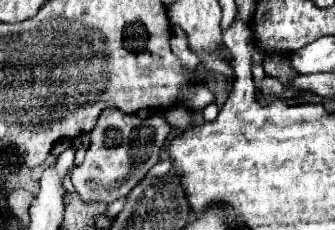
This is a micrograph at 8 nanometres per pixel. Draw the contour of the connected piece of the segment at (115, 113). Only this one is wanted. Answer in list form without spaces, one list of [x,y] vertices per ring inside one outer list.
[[[108,107],[100,113],[94,129],[90,131],[90,147],[86,151],[86,159],[80,167],[74,167],[70,179],[82,197],[82,201],[104,201],[112,203],[126,193],[150,171],[150,167],[158,161],[160,149],[168,139],[172,127],[166,117],[160,113],[140,119],[138,115],[128,115],[120,109]]]

